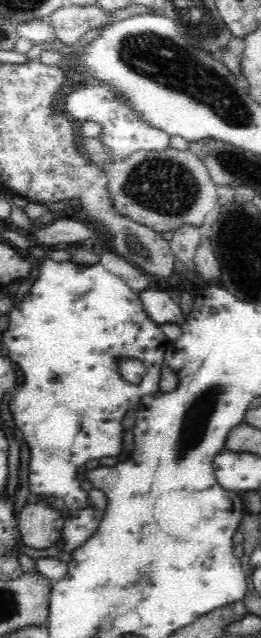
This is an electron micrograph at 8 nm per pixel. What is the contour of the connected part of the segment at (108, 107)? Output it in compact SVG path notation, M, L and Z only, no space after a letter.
M83 81L79 90L67 95L65 103L67 112L71 114L71 120L84 123L85 121L95 121L102 125L102 132L99 135L103 144L109 146L111 154L115 160L122 160L123 157L130 156L137 150L159 150L171 148L169 145L169 135L163 130L147 124L142 117L137 116L131 108L127 107L118 99L118 96L111 92L108 87L103 87L98 83Z

